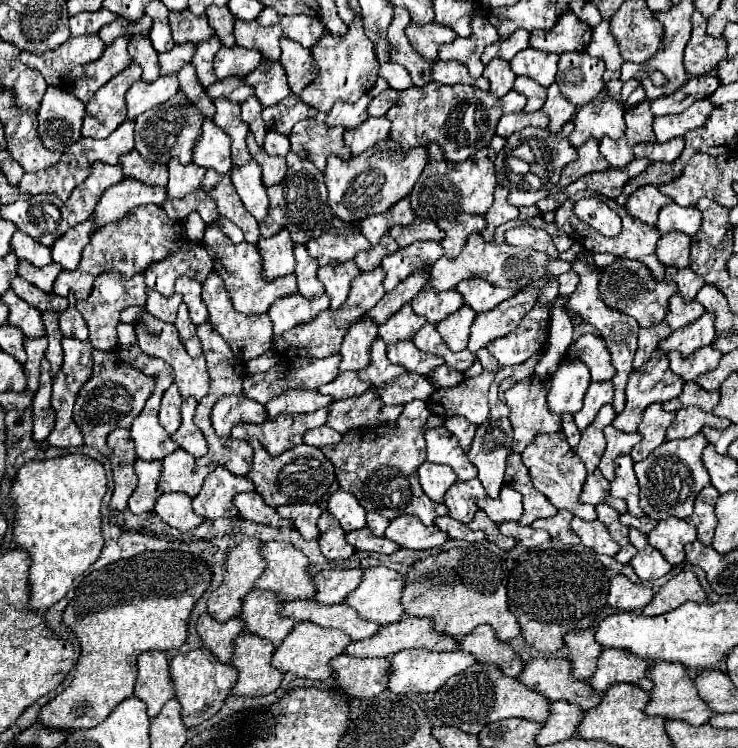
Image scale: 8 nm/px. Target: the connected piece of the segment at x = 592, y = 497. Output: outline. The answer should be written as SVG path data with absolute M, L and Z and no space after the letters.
M594 471L592 475L586 477L586 483L584 483L580 501L582 501L582 503L590 503L590 505L608 503L608 505L614 507L618 513L626 513L626 503L610 497L610 483L602 477L600 471Z

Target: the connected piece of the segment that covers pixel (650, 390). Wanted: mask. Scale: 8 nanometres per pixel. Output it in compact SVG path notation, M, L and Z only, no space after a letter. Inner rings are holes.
M656 349L644 367L630 373L630 379L626 385L626 407L622 413L616 415L616 419L612 421L612 427L618 427L618 431L624 431L624 433L634 433L638 429L638 423L642 419L644 409L650 403L666 403L666 401L678 397L682 393L682 387L684 387L684 381L670 371L668 357Z

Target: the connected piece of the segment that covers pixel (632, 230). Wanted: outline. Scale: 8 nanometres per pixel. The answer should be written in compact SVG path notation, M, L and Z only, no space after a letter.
M582 195L568 197L568 199L556 209L556 221L554 221L556 227L560 227L562 231L566 231L570 237L574 237L574 241L580 241L588 251L594 251L594 253L610 253L610 255L614 255L614 257L636 259L636 261L644 263L644 265L652 271L652 277L654 277L656 281L662 281L666 267L656 259L656 243L658 243L658 239L660 239L658 229L656 229L656 227L650 227L650 225L646 225L646 223L640 223L638 219L632 219L624 207L620 207L618 203L614 203L614 199L602 197L600 201L606 203L610 209L614 209L614 211L622 217L622 231L620 231L620 235L618 235L618 237L604 237L604 235L600 235L596 229L592 229L590 225L582 223L578 217L574 217L572 205L574 205L574 201L578 201L580 197L582 197Z

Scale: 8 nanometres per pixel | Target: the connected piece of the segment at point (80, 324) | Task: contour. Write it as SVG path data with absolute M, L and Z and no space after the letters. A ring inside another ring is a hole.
M70 299L70 307L60 315L60 331L64 337L72 337L78 341L88 341L88 327L82 319L82 315L74 307L74 299Z

